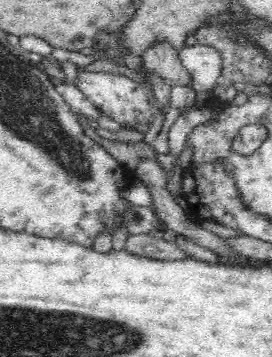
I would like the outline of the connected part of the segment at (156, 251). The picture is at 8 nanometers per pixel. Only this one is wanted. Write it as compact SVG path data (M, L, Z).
M159 234L128 235L125 249L130 254L153 258L154 260L186 260L191 259L180 250L178 245L162 239Z

